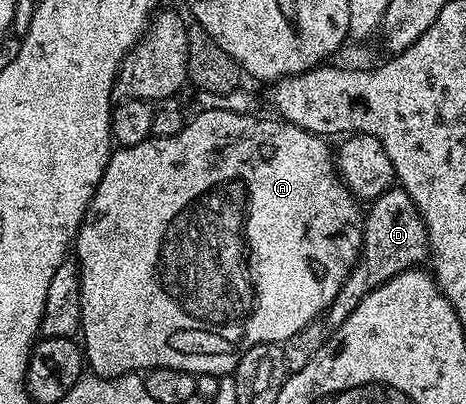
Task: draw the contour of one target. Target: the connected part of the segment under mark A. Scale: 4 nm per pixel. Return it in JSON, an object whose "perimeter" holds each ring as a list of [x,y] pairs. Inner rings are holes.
{"perimeter":[[[206,107],[205,112],[201,112],[197,117],[190,119],[179,130],[179,134],[171,134],[171,138],[159,138],[153,136],[150,139],[139,142],[139,146],[118,147],[110,155],[107,166],[103,170],[103,178],[99,178],[99,186],[89,203],[89,209],[85,211],[85,219],[81,221],[81,228],[77,232],[75,241],[75,263],[77,272],[81,276],[81,326],[79,329],[79,340],[83,345],[83,355],[88,371],[95,376],[102,376],[104,380],[110,380],[116,376],[128,376],[130,374],[141,374],[150,368],[170,368],[171,370],[183,370],[192,372],[198,377],[217,376],[224,377],[232,373],[236,368],[241,353],[246,352],[251,346],[256,344],[281,344],[287,338],[291,338],[297,331],[303,330],[308,324],[316,321],[331,306],[335,294],[339,294],[339,286],[349,277],[349,271],[353,269],[357,262],[357,257],[361,255],[361,229],[363,224],[363,208],[357,197],[351,195],[341,183],[337,169],[335,167],[335,156],[328,148],[326,141],[320,136],[313,136],[307,130],[303,130],[294,124],[286,124],[280,118],[273,120],[260,120],[257,116],[244,116],[241,110],[231,108],[211,108]]]}

